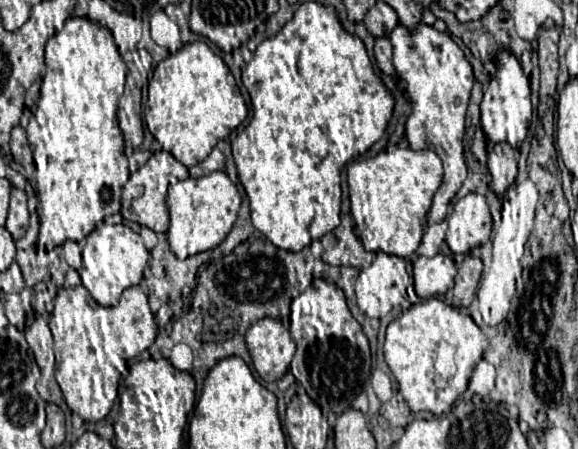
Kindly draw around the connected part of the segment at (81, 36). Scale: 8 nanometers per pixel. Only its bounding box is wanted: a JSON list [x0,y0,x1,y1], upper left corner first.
[26,17,128,251]

